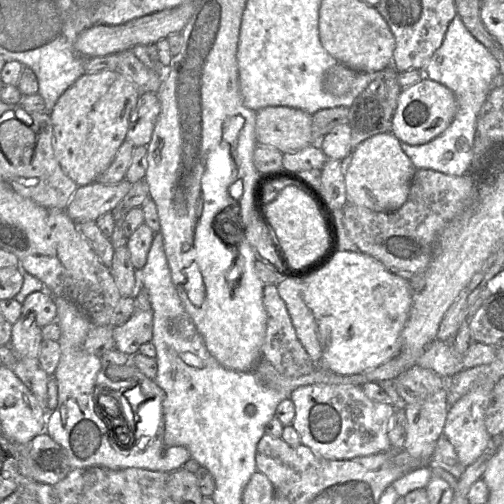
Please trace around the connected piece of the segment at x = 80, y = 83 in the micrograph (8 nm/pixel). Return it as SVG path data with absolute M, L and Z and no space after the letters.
M100 71L79 77L57 100L50 113L54 153L63 172L78 186L93 183L110 166L126 139L139 89L119 71Z

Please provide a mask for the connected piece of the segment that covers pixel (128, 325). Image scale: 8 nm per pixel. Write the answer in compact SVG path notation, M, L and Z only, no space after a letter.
M139 284L134 294L134 310L123 325L113 327L115 349L133 356L153 334L153 311L147 290Z

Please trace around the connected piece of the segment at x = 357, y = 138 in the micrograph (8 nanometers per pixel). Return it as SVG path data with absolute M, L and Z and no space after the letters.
M364 90L349 107L352 149L374 135L391 132L394 112L386 101Z

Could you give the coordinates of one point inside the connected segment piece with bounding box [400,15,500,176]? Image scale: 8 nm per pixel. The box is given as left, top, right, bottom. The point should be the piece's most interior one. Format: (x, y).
(464, 65)

